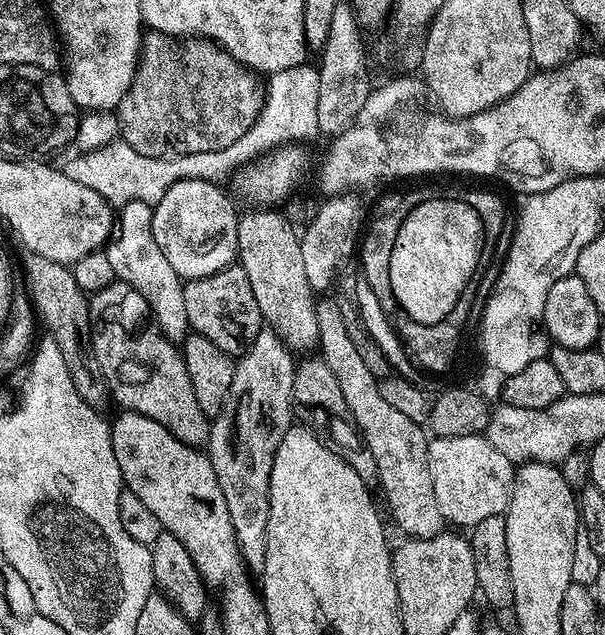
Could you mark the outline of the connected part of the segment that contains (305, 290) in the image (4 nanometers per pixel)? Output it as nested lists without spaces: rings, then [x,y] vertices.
[[[255,207],[252,213],[243,213],[237,223],[237,247],[239,255],[237,264],[249,275],[249,287],[253,287],[253,296],[257,299],[257,307],[261,311],[264,322],[279,338],[286,343],[287,348],[296,354],[303,355],[314,350],[319,344],[317,335],[317,300],[316,290],[311,288],[309,275],[305,275],[305,266],[301,256],[301,233],[291,226],[291,221],[275,207]]]

